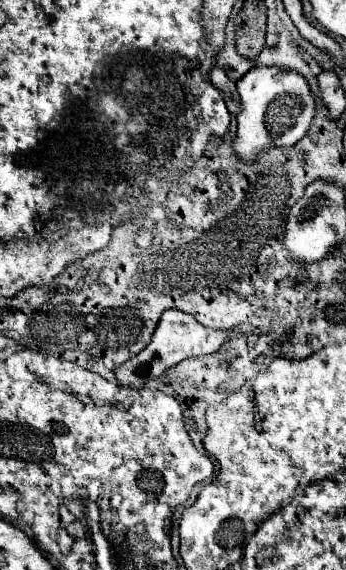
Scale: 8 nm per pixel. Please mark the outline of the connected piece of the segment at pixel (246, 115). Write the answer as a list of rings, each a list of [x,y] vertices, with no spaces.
[[[255,65],[243,79],[239,79],[237,91],[241,95],[241,111],[237,113],[233,153],[243,163],[259,161],[271,147],[293,147],[307,133],[315,111],[315,101],[307,81],[299,73]]]

